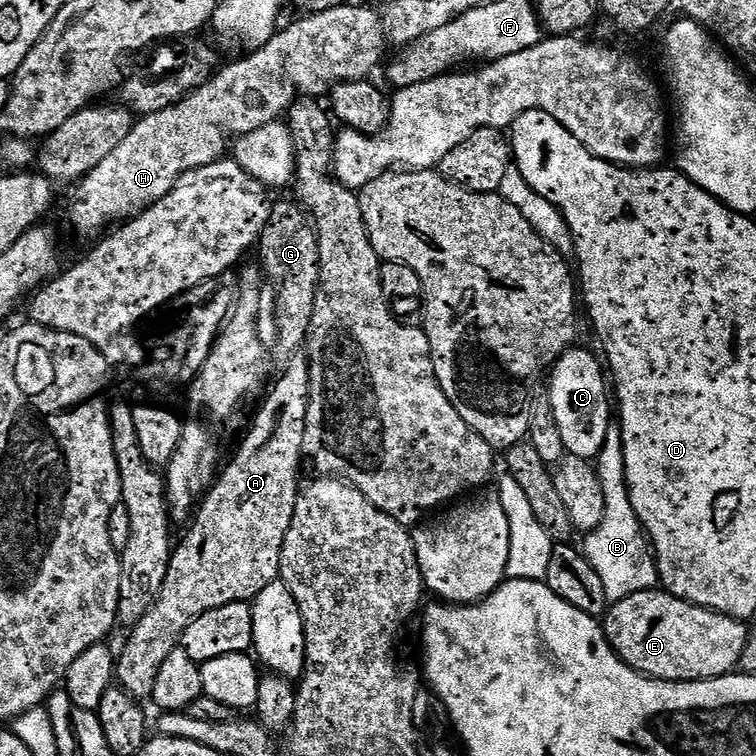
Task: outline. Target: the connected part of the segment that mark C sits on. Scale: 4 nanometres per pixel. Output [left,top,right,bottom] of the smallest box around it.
[547,347,614,461]

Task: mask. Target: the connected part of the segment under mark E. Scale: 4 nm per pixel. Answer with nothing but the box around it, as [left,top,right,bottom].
[602,590,746,680]

